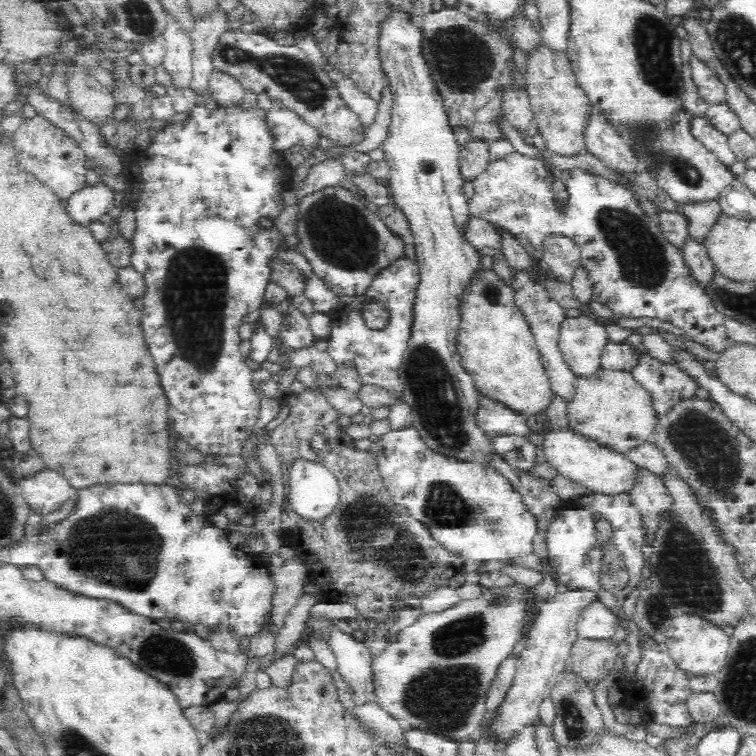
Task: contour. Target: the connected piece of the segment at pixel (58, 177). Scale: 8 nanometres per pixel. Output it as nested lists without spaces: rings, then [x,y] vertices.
[[[37,115],[26,119],[13,135],[19,159],[24,161],[24,169],[32,170],[40,181],[44,181],[62,199],[68,200],[86,183],[86,157],[84,151],[61,128],[48,119]]]

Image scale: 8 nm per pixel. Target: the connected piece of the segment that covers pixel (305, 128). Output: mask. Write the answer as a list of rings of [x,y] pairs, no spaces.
[[[273,104],[270,110],[265,111],[267,130],[271,132],[274,150],[284,151],[292,145],[299,144],[306,148],[306,154],[312,153],[312,142],[318,137],[318,133],[302,121],[292,110]]]

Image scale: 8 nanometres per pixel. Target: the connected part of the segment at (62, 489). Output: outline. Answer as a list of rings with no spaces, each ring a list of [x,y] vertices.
[[[46,468],[24,476],[17,485],[29,504],[31,513],[41,515],[56,513],[65,500],[78,495],[78,491],[72,488],[62,473],[50,472]]]

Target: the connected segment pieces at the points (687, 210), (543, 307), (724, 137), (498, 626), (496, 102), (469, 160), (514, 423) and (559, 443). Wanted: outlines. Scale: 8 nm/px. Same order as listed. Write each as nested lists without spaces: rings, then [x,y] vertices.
[[[718,197],[698,202],[678,202],[674,204],[673,210],[686,217],[689,236],[698,239],[708,234],[710,226],[718,220],[718,214],[722,211]]]
[[[529,256],[528,264],[521,268],[510,266],[510,286],[513,290],[512,300],[524,316],[532,336],[536,343],[536,349],[540,353],[544,374],[548,377],[553,394],[559,394],[565,400],[572,394],[572,380],[575,376],[562,358],[558,346],[559,330],[566,320],[565,308],[562,308],[554,299],[554,293],[550,291],[550,282],[560,282],[559,275],[541,260],[541,257]]]
[[[694,117],[691,129],[695,137],[726,167],[730,168],[736,162],[735,152],[729,147],[728,135],[720,132],[708,119]]]
[[[518,580],[508,584],[508,586],[502,586],[502,588],[496,588],[495,584],[491,588],[482,588],[482,594],[480,598],[476,599],[459,599],[454,606],[442,610],[442,612],[428,612],[422,613],[420,618],[412,626],[406,626],[396,631],[389,631],[387,633],[387,645],[382,652],[378,652],[376,656],[371,656],[371,669],[372,673],[372,686],[374,687],[374,696],[376,702],[380,705],[380,708],[384,709],[388,714],[391,714],[397,721],[405,726],[405,729],[418,729],[436,733],[446,738],[454,739],[455,741],[466,740],[473,738],[479,731],[482,725],[482,718],[485,714],[485,702],[487,699],[487,692],[495,679],[497,672],[499,671],[500,664],[504,663],[504,660],[508,660],[512,655],[513,649],[516,644],[526,638],[526,629],[532,623],[534,616],[536,616],[539,610],[540,602],[542,600],[536,591],[536,587],[528,588],[526,584],[518,584]]]
[[[456,7],[430,11],[422,17],[424,57],[436,82],[451,125],[472,126],[472,122],[495,123],[501,115],[500,86],[514,82],[510,61],[513,50],[506,38],[489,25],[474,21]]]
[[[470,135],[464,145],[459,146],[459,168],[464,181],[474,181],[490,162],[489,141]]]
[[[476,392],[474,422],[486,436],[499,433],[526,437],[530,433],[526,421],[527,416],[523,413],[518,413],[515,409]]]
[[[551,425],[542,438],[542,452],[546,462],[568,480],[581,483],[589,492],[602,494],[622,494],[632,486],[632,474],[636,465],[623,453],[617,453],[603,447],[596,441],[586,439],[583,434],[574,431],[570,426]]]

